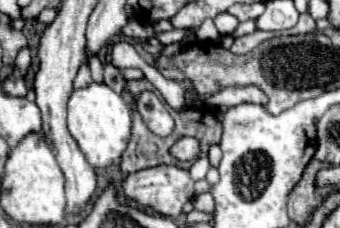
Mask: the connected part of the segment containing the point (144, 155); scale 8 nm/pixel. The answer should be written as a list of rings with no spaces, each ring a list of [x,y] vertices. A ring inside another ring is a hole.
[[[134,122],[132,140],[126,152],[122,154],[122,164],[120,164],[122,172],[132,174],[158,164],[180,164],[180,160],[176,160],[170,154],[170,148],[178,140],[180,138],[160,138],[152,134],[146,126],[140,126],[138,122]]]

